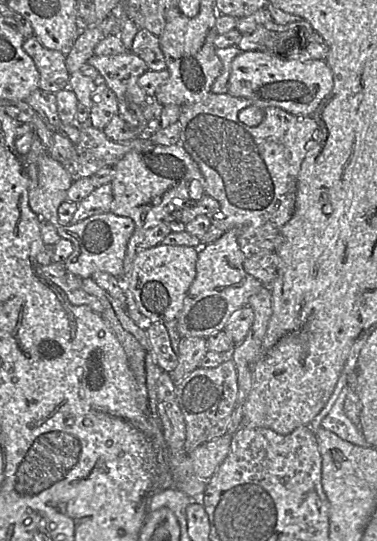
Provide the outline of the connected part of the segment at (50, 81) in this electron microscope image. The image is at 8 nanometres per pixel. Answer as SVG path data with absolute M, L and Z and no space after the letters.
M35 36L25 39L23 49L38 69L39 89L57 93L68 88L71 74L66 66L65 52L44 47Z

